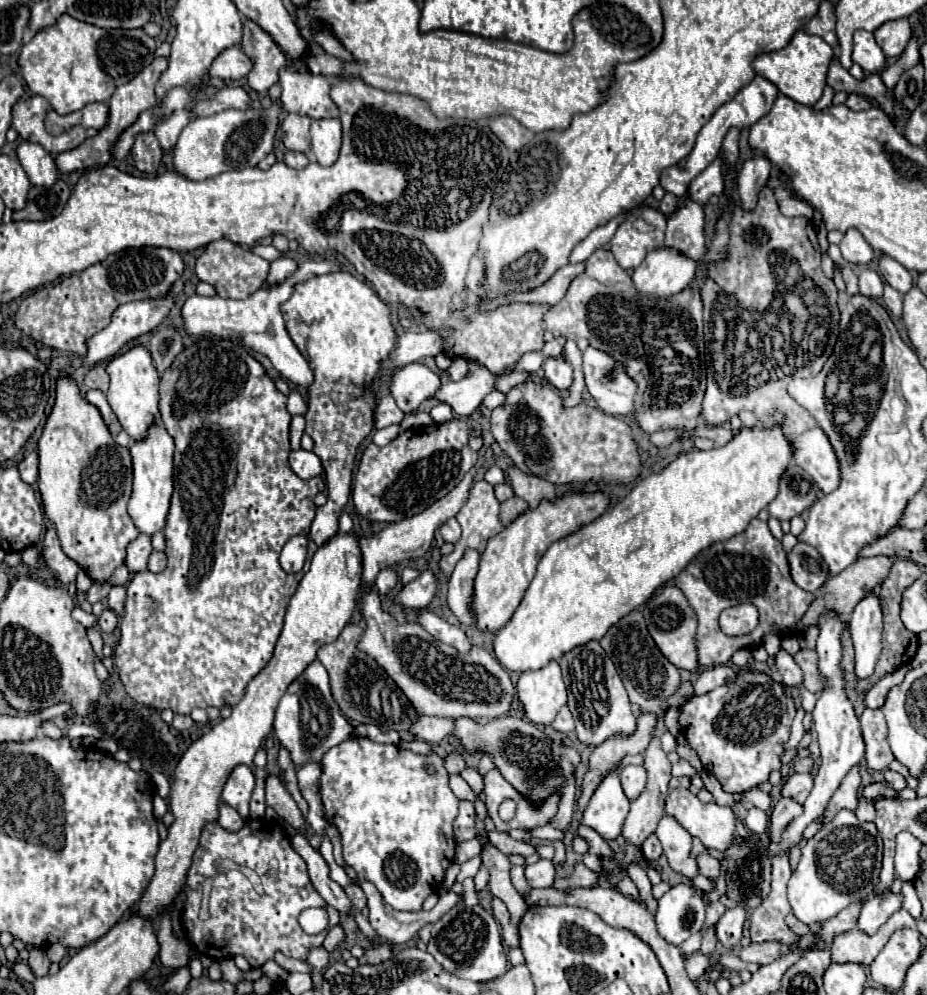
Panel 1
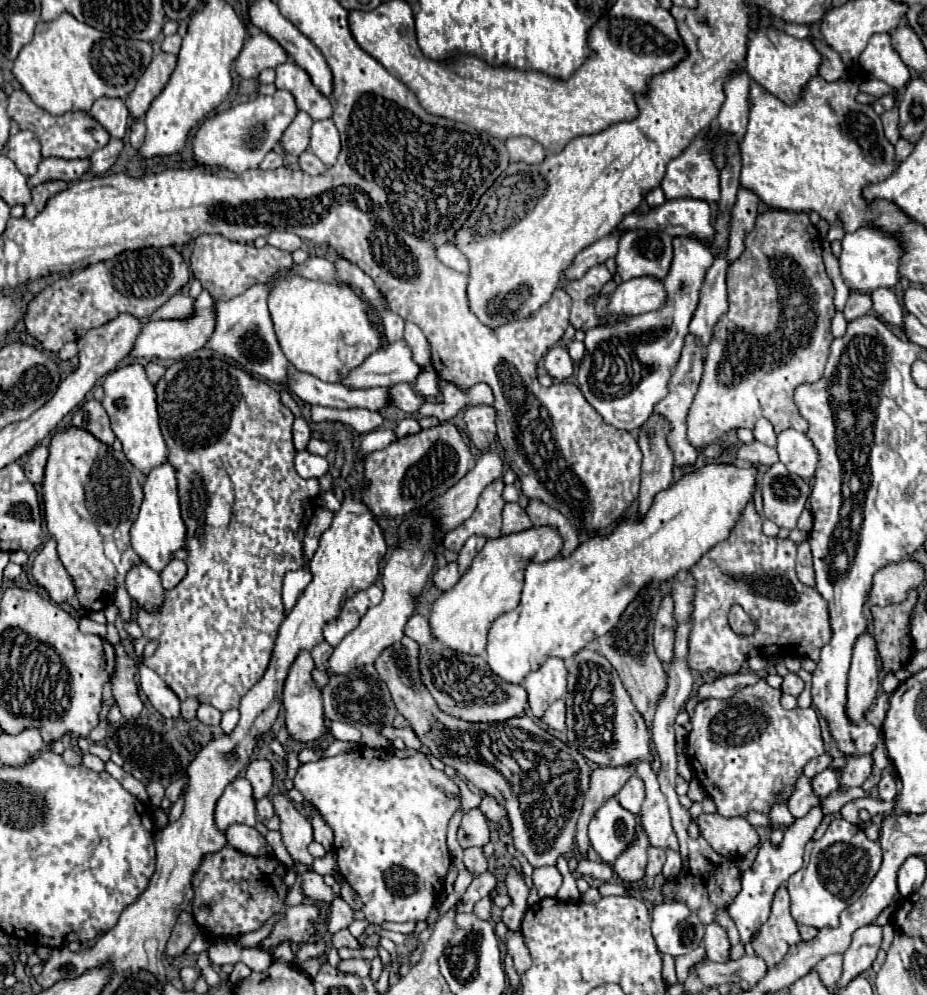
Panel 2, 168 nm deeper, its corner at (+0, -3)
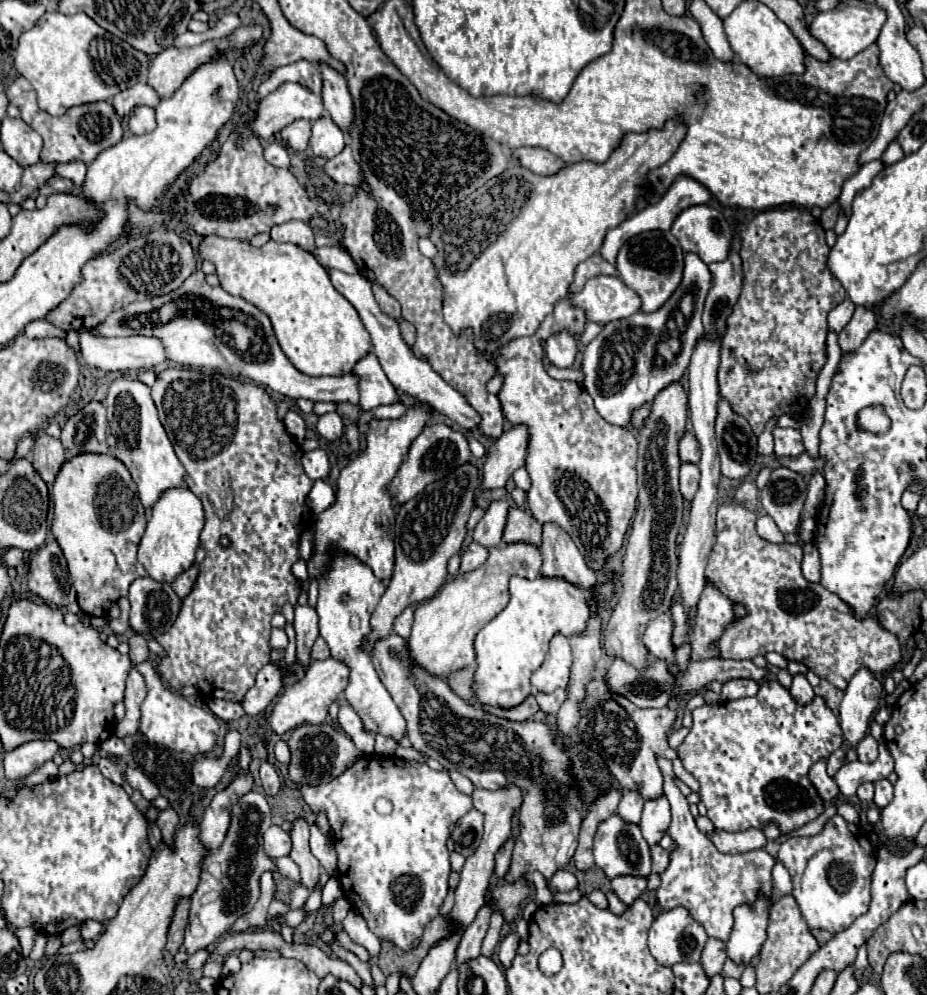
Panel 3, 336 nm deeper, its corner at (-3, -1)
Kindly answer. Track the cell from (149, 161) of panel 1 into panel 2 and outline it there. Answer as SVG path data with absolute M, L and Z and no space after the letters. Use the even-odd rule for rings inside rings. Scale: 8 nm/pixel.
M137 118L137 120L131 124L131 134L129 134L129 138L131 138L131 146L133 146L133 148L139 148L139 146L143 144L145 124L143 124L141 118Z

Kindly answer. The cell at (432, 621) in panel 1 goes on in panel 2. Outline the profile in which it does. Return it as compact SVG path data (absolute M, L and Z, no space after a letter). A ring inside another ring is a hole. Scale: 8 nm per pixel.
M413 614L407 624L405 624L405 630L403 630L409 638L413 638L417 644L421 646L427 646L433 642L433 636L431 636L431 630L429 630L429 624L427 624L427 618L421 616L421 614Z

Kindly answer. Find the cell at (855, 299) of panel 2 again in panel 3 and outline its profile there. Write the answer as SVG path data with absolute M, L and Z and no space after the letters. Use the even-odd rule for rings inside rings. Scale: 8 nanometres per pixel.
M856 306L852 320L838 334L842 352L844 350L854 350L856 346L860 346L860 342L864 342L868 332L874 330L874 328L876 328L876 314L874 314L874 310L868 308L868 306Z

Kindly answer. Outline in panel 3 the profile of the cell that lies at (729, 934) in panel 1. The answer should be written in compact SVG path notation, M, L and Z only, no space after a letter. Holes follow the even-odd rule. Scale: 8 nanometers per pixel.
M708 938L704 950L702 950L702 968L712 978L714 974L722 972L722 966L726 962L726 944L718 938Z

